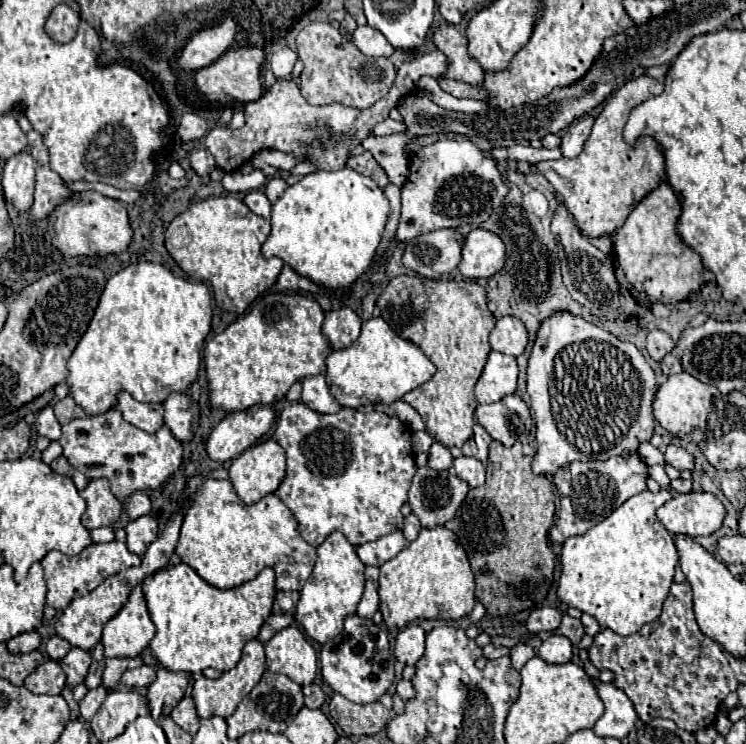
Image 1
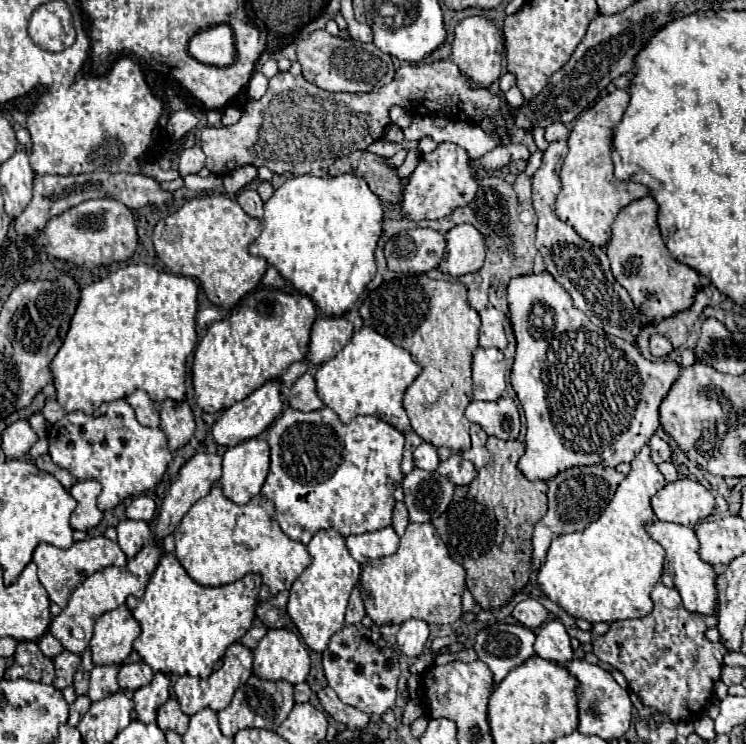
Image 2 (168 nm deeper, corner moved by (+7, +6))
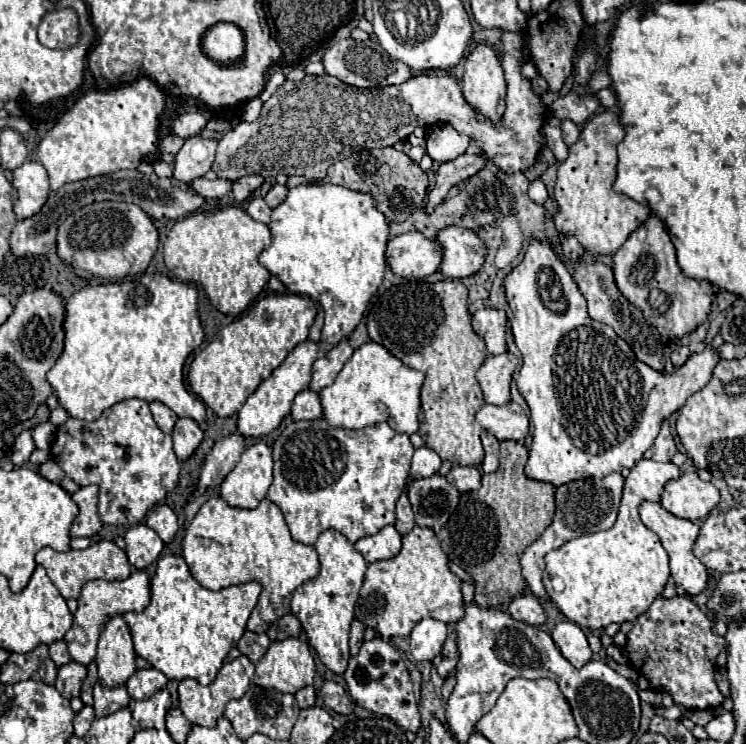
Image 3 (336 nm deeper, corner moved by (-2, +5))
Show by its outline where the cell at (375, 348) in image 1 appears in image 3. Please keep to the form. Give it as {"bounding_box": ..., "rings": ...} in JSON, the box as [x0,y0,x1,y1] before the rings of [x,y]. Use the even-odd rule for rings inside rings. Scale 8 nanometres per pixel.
{"bounding_box":[319,340,425,434],"rings":[[[373,340],[359,346],[351,360],[337,374],[335,382],[319,392],[323,404],[323,416],[331,426],[341,428],[363,428],[377,422],[387,422],[393,430],[413,434],[419,428],[419,390],[425,374],[405,366],[395,358],[383,344]]]}

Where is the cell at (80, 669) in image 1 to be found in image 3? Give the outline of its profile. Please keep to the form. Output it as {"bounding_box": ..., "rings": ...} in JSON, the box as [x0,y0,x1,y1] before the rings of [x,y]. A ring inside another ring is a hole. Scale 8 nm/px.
{"bounding_box":[55,662,87,698],"rings":[[[69,662],[65,666],[59,668],[59,674],[57,674],[57,682],[55,682],[55,688],[61,692],[61,696],[65,698],[73,698],[73,696],[79,696],[79,688],[81,688],[81,682],[85,680],[87,676],[87,668],[79,662]]]}

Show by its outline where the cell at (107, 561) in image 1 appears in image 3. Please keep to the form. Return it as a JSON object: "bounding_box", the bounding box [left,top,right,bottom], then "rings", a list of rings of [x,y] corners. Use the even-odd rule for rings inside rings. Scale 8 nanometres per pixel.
{"bounding_box":[35,540,131,600],"rings":[[[97,540],[85,550],[69,550],[69,552],[57,552],[53,548],[43,548],[37,552],[35,562],[47,570],[47,576],[51,578],[51,582],[55,584],[55,588],[65,600],[79,598],[81,586],[91,580],[97,580],[97,578],[123,580],[131,574],[131,564],[125,552],[115,542],[109,542],[109,540]]]}

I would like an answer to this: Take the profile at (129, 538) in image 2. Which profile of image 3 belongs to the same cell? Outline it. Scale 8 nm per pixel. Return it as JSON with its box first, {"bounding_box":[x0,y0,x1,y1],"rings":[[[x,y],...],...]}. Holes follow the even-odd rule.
{"bounding_box":[125,524,163,568],"rings":[[[135,524],[125,534],[127,558],[135,568],[147,568],[163,550],[163,540],[147,524]]]}

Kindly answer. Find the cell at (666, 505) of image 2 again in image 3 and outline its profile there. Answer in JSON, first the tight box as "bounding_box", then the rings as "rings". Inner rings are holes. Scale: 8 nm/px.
{"bounding_box":[661,472,719,522],"rings":[[[687,472],[671,480],[661,494],[661,506],[667,512],[691,522],[701,522],[717,504],[719,490],[711,482],[703,482],[697,472]]]}

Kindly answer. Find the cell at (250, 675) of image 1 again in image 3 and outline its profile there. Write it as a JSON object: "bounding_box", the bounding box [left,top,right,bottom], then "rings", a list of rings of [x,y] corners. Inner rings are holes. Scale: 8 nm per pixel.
{"bounding_box":[179,656,255,728],"rings":[[[239,656],[233,662],[223,664],[223,668],[219,670],[215,682],[211,682],[209,686],[201,686],[197,680],[191,680],[191,678],[181,680],[179,682],[179,708],[191,724],[211,728],[217,722],[217,718],[223,716],[227,702],[233,700],[233,698],[241,698],[247,692],[247,688],[251,686],[253,676],[255,676],[255,664],[247,656]]]}

